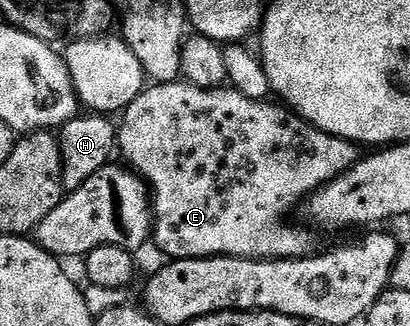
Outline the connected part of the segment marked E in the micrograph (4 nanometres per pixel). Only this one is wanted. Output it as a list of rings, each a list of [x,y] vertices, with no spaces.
[[[177,79],[149,84],[124,110],[118,121],[118,153],[150,190],[150,241],[165,253],[165,258],[275,259],[306,257],[313,252],[311,235],[284,221],[284,216],[327,181],[351,169],[361,160],[362,149],[322,132],[283,104],[272,104],[271,100],[246,99],[231,87],[203,89]]]

